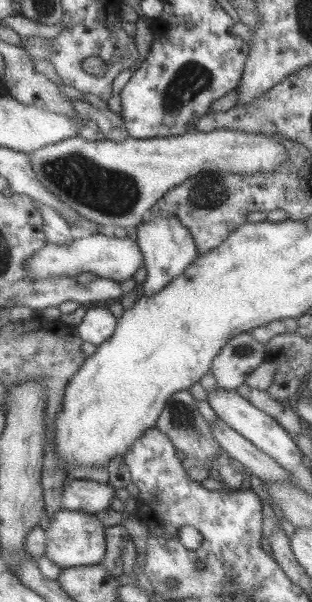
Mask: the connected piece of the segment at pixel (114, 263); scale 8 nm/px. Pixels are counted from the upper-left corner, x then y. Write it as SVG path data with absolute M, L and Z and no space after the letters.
M101 233L83 238L73 238L72 242L61 245L45 242L40 250L34 251L27 259L24 259L26 275L33 279L49 279L62 277L62 275L65 278L74 278L80 273L89 272L91 275L117 282L133 277L133 273L140 265L142 265L142 253L136 242L127 237L121 239Z

